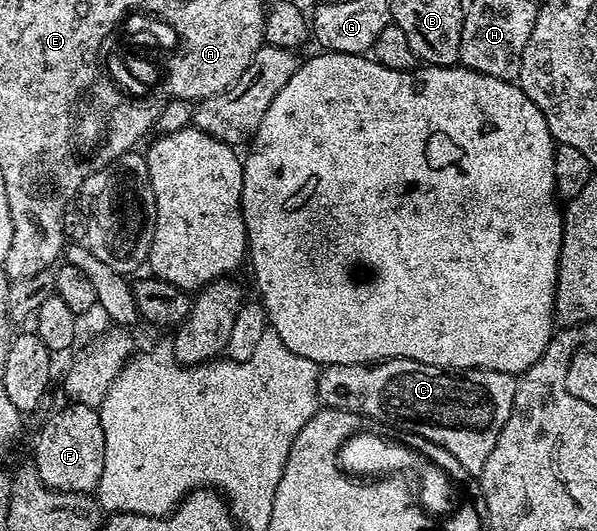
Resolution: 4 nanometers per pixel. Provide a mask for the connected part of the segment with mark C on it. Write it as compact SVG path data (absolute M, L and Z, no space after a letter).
M397 358L370 364L330 364L321 367L316 394L323 407L353 412L363 416L365 421L399 428L402 432L413 432L434 442L442 450L454 454L464 469L476 478L482 466L486 466L486 458L490 458L490 450L494 450L494 442L498 442L498 434L502 426L506 426L506 418L510 418L516 381L517 377L511 372L495 372L489 368L449 370Z

